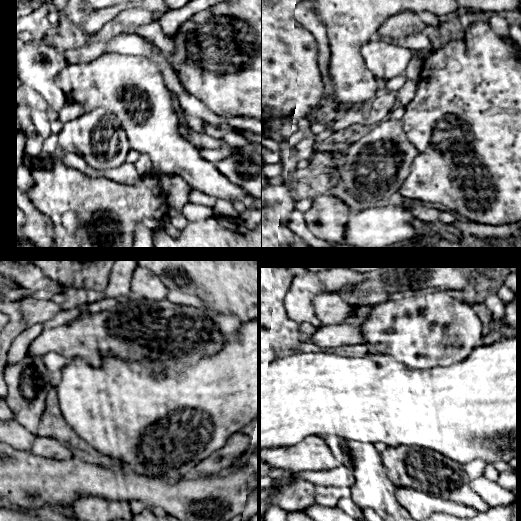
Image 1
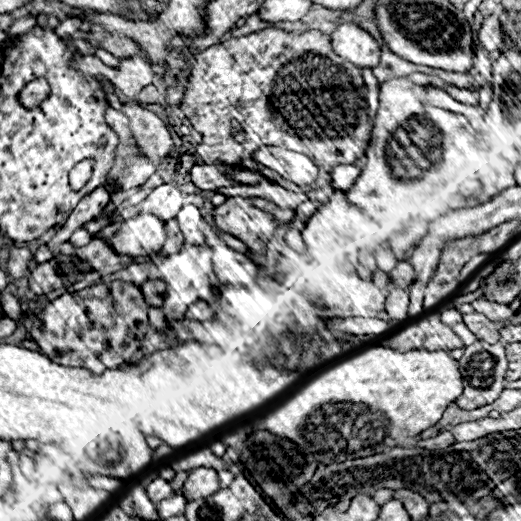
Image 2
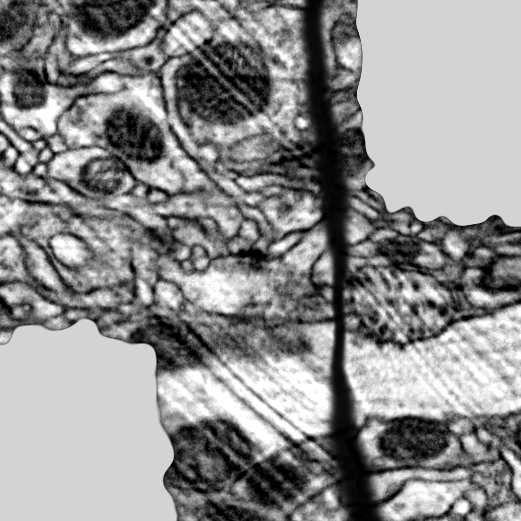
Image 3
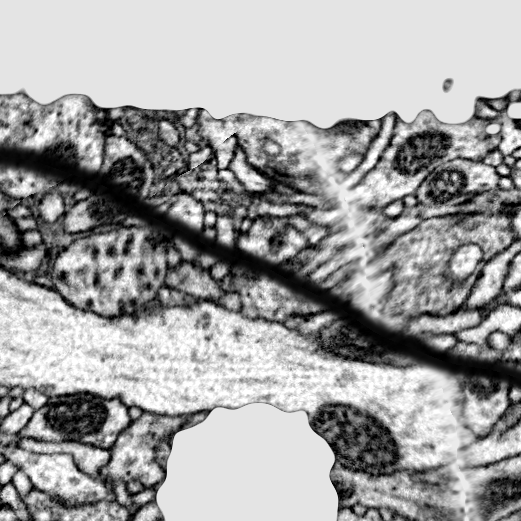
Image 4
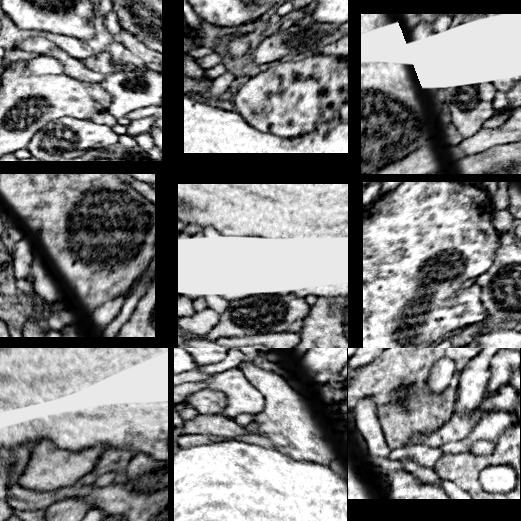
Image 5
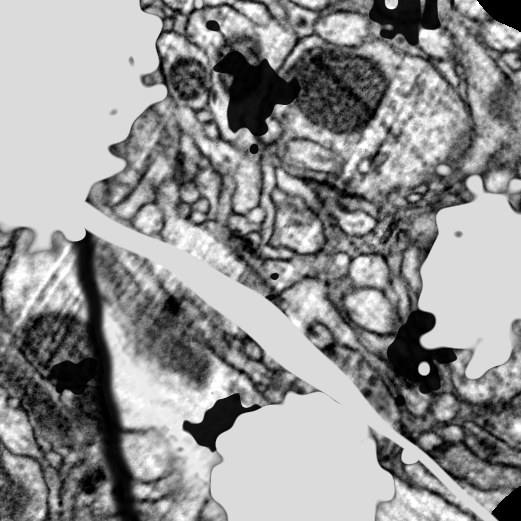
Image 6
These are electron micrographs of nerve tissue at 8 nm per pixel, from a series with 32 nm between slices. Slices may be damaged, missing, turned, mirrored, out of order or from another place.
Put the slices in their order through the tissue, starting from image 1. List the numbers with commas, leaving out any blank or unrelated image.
1, 5, 4, 3, 6, 2

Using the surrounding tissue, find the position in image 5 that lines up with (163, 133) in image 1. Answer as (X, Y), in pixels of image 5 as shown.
(325, 351)

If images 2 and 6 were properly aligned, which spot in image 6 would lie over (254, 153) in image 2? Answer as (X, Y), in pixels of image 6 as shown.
(342, 169)

